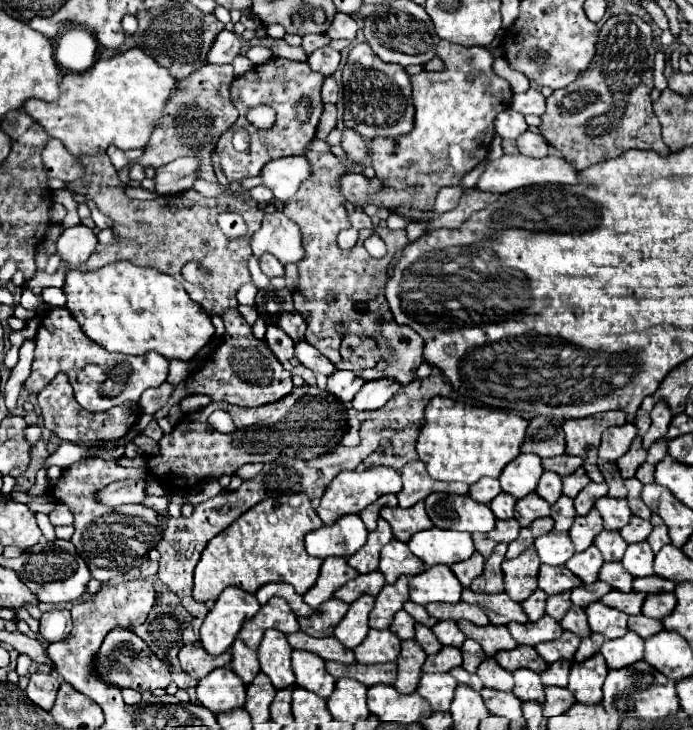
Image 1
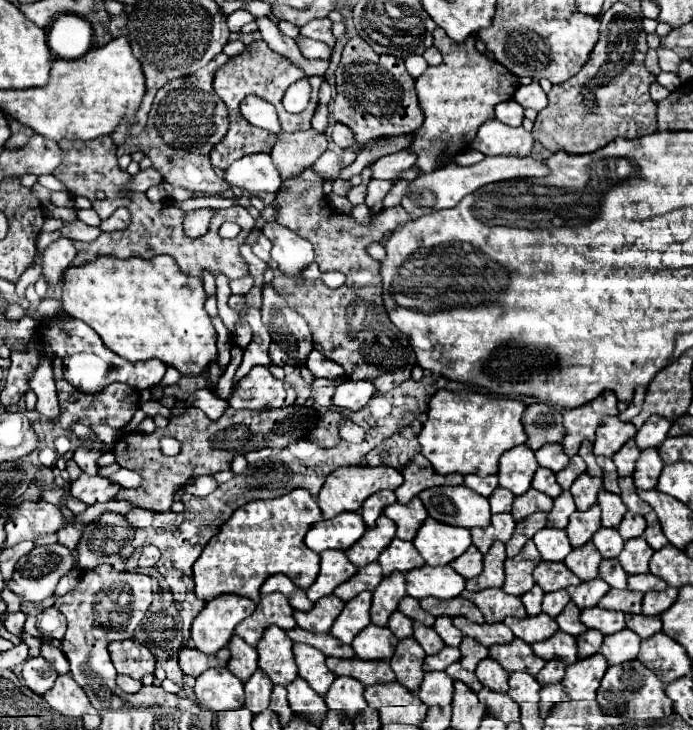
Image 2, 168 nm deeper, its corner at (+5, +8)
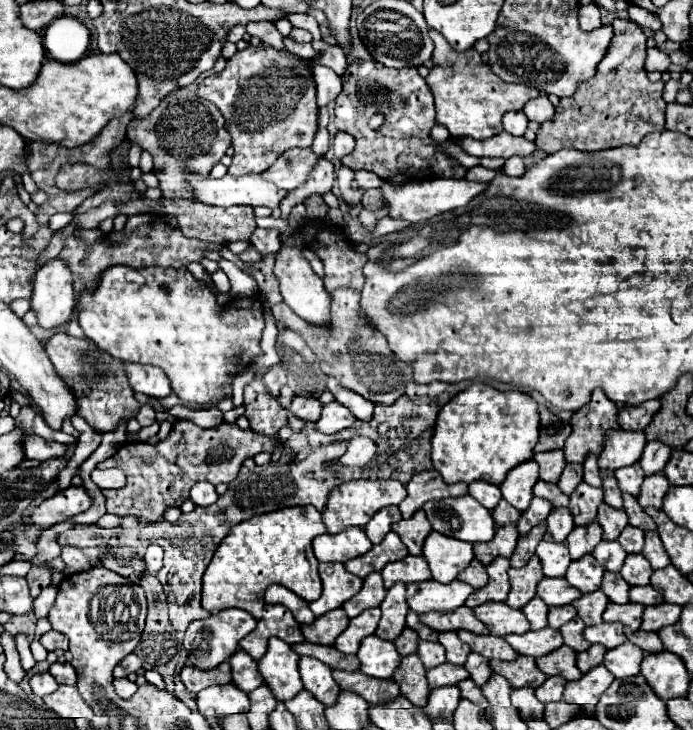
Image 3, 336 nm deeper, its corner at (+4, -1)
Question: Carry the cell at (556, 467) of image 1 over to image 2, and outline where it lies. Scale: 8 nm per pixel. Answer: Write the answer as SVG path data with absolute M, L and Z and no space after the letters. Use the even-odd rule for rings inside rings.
M559 443L557 445L543 445L541 449L535 451L535 457L541 467L551 469L553 473L565 469L565 465L569 463L569 457L565 455L563 445L559 445Z

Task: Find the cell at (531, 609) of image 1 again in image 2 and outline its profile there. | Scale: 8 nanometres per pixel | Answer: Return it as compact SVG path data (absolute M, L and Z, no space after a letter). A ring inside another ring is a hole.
M535 585L531 591L527 591L527 593L521 597L521 601L523 601L523 605L525 605L529 617L541 613L541 601L543 601L543 595L545 595L543 589L541 589L539 585Z

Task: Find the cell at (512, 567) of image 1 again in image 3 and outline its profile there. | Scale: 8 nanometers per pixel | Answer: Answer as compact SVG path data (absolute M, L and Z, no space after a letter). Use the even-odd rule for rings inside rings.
M536 556L530 558L530 562L522 568L510 568L508 576L512 588L506 604L512 608L522 608L524 604L528 604L536 596L536 584L544 578L542 564Z

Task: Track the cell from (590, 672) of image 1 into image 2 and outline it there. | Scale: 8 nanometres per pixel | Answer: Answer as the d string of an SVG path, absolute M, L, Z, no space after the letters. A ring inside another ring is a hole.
M601 653L593 657L579 659L575 665L569 665L563 677L563 689L571 699L595 699L597 687L607 671L607 661Z

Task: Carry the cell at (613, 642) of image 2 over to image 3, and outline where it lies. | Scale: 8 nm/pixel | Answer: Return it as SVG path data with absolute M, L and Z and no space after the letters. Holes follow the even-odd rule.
M624 642L622 646L610 648L604 656L604 666L616 676L626 678L640 672L640 662L644 658L644 650L640 646L634 646L632 642Z

